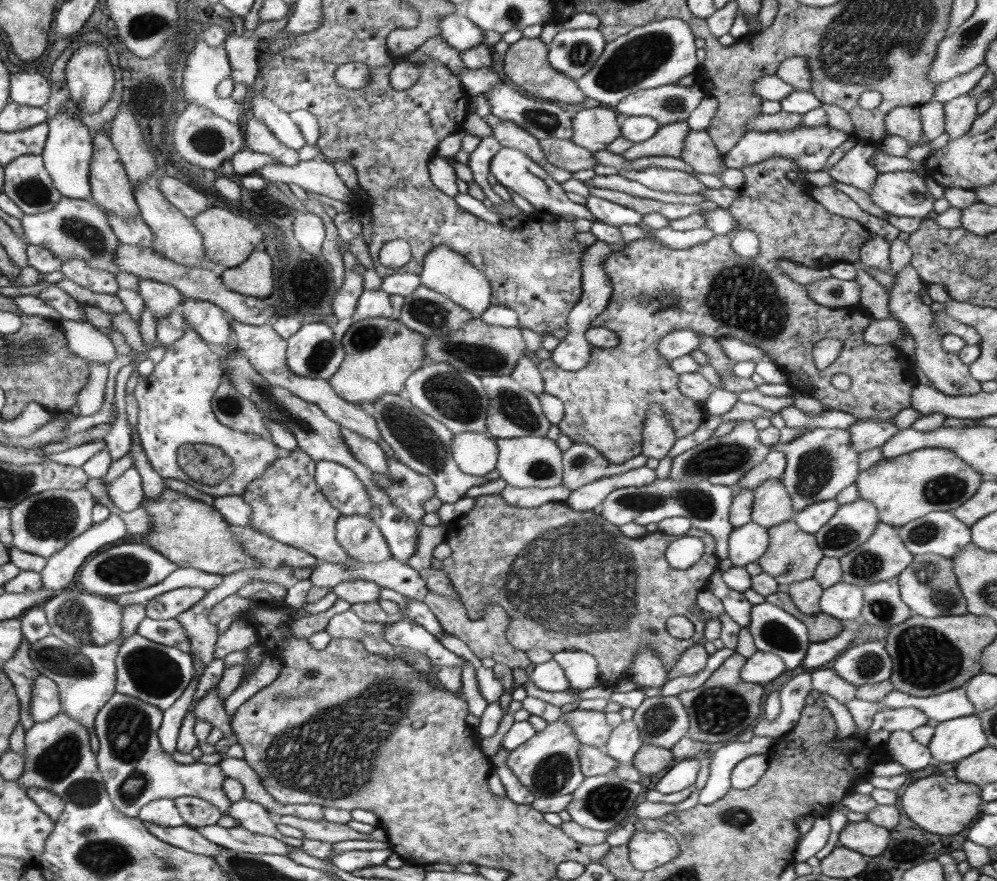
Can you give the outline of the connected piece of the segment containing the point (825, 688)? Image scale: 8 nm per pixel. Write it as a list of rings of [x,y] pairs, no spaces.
[[[815,669],[811,670],[810,673],[814,690],[818,690],[822,694],[829,694],[845,705],[856,696],[858,687],[837,676],[834,669]]]

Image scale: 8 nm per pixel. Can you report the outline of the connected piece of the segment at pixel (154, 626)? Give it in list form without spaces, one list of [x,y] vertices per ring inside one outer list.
[[[147,616],[138,625],[137,633],[148,640],[166,646],[174,646],[174,648],[179,648],[187,653],[191,650],[184,627],[181,627],[176,619],[154,620]]]

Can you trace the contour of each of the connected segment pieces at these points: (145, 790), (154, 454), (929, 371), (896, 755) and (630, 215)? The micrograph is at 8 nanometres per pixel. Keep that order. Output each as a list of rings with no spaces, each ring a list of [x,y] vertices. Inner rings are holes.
[[[115,692],[98,711],[95,718],[95,735],[99,740],[97,767],[103,785],[116,810],[130,818],[136,818],[148,802],[178,797],[198,797],[213,804],[224,815],[229,814],[230,800],[225,795],[225,774],[220,765],[178,764],[171,753],[162,750],[158,729],[163,712],[139,698]]]
[[[185,330],[178,340],[164,346],[166,352],[162,360],[155,364],[150,375],[145,377],[139,375],[138,384],[133,392],[139,409],[136,430],[148,462],[162,479],[180,480],[197,488],[200,492],[212,496],[242,496],[245,493],[246,485],[264,474],[268,465],[274,463],[274,460],[278,458],[276,444],[270,439],[265,440],[256,434],[247,434],[230,429],[216,419],[211,403],[218,385],[223,381],[224,373],[227,374],[225,372],[227,360],[222,358],[220,353],[214,352],[212,346],[206,343],[195,330]],[[195,444],[216,446],[223,453],[226,453],[230,457],[230,464],[232,464],[232,475],[221,484],[207,486],[202,483],[204,470],[190,470],[190,466],[178,465],[178,448],[180,446],[195,446]]]
[[[910,264],[902,270],[894,273],[894,286],[888,291],[889,311],[900,322],[908,328],[908,332],[915,340],[916,358],[913,361],[915,368],[919,368],[930,380],[936,390],[946,396],[970,396],[978,394],[981,390],[981,383],[970,376],[969,365],[962,362],[956,352],[946,352],[942,347],[942,335],[939,335],[932,328],[932,316],[930,305],[922,302],[918,297],[918,291],[926,286],[920,281],[918,271]]]
[[[892,731],[885,750],[887,758],[901,764],[908,772],[936,764],[928,745],[924,746],[916,742],[912,733],[908,731]]]
[[[593,195],[586,199],[585,206],[595,220],[610,226],[642,223],[642,216],[639,212]]]

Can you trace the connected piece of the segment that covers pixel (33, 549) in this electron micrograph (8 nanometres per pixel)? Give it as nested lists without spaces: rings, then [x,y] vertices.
[[[85,487],[73,491],[64,488],[31,494],[10,509],[10,544],[24,553],[50,558],[90,528],[94,505],[92,494]]]

